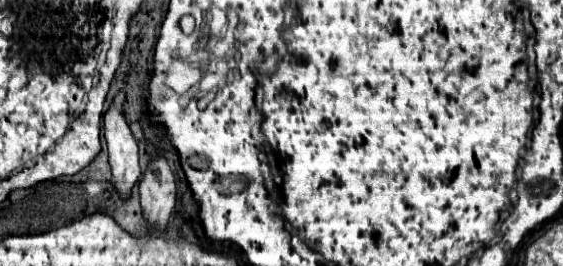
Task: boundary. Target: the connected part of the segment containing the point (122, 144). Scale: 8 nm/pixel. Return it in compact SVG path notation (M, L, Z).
M117 93L113 107L105 113L103 131L109 147L109 165L111 165L111 183L121 199L131 197L131 189L141 181L141 167L137 157L137 143L133 133L121 113L121 105L125 101L125 93Z

